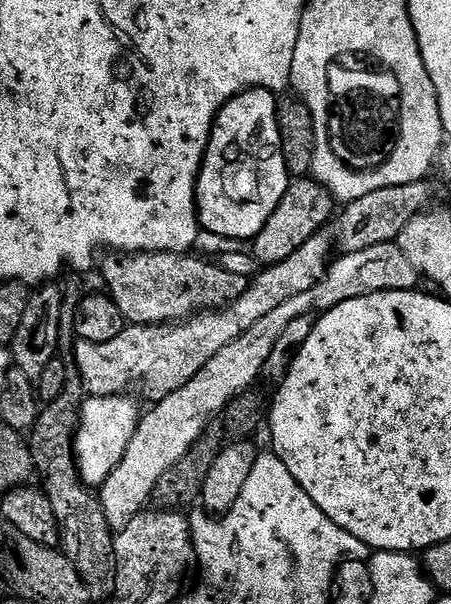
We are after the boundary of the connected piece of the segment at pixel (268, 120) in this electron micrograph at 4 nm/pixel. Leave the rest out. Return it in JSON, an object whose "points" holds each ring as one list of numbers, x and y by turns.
{"points":[[250,88,230,98,216,115,208,149,204,151,204,159,200,162,200,177,196,179,196,211,205,233,213,232,228,240,251,241,260,233,262,226,266,226,278,202,282,202,282,194,286,194,290,183,290,173,288,163,284,161,280,127,276,121,277,99,277,93,269,89]]}

